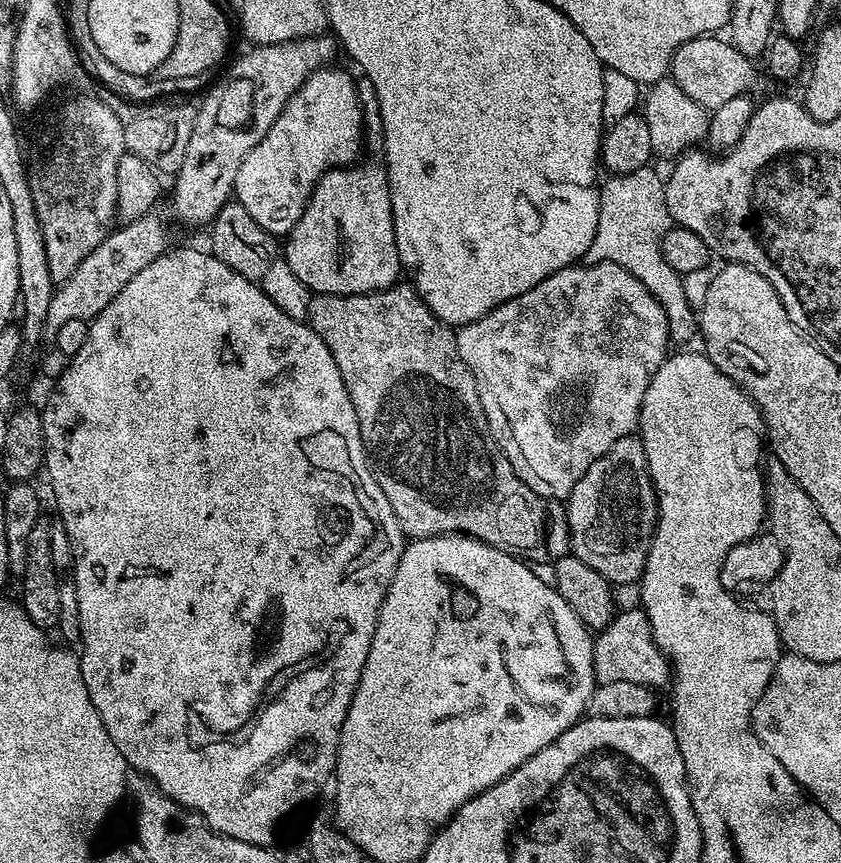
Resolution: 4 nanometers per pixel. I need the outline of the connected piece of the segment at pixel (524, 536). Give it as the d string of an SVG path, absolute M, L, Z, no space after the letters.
M397 282L392 287L384 288L380 292L367 292L353 296L317 295L312 302L310 323L312 329L324 339L326 346L334 354L334 362L338 362L338 370L342 370L342 378L346 382L348 393L354 402L354 410L360 419L360 429L363 430L367 447L378 465L380 485L384 487L384 493L390 498L390 504L394 506L394 512L396 517L400 519L405 537L412 540L425 540L431 536L463 534L472 536L475 540L485 540L487 544L493 544L496 548L515 550L522 554L525 561L536 566L541 566L540 564L552 566L557 560L569 555L570 533L567 507L559 499L540 496L535 488L524 483L503 450L496 450L492 456L494 440L490 435L488 419L484 416L484 406L476 385L476 375L469 370L466 362L462 362L462 354L459 353L456 341L456 332L428 308L424 297L416 291L411 283Z

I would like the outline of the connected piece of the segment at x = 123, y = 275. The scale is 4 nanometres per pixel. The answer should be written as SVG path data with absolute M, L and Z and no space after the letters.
M145 214L127 221L125 228L113 231L107 239L88 255L70 279L53 291L49 306L47 331L54 334L71 320L93 321L117 294L146 266L169 251L168 228L157 214Z

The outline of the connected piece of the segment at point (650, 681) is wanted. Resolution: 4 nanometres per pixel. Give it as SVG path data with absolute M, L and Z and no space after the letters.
M643 607L617 611L611 623L599 629L594 640L594 670L597 684L638 682L647 688L659 690L664 683L669 683L670 661L658 646Z

